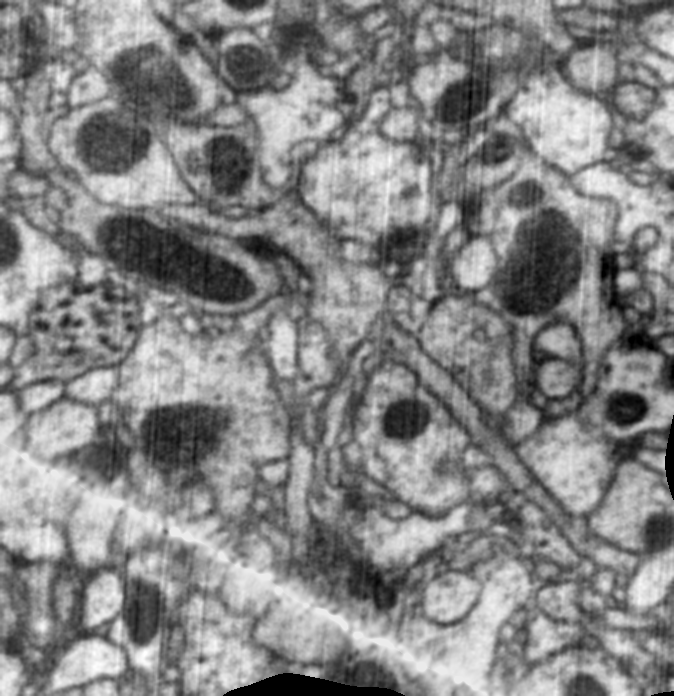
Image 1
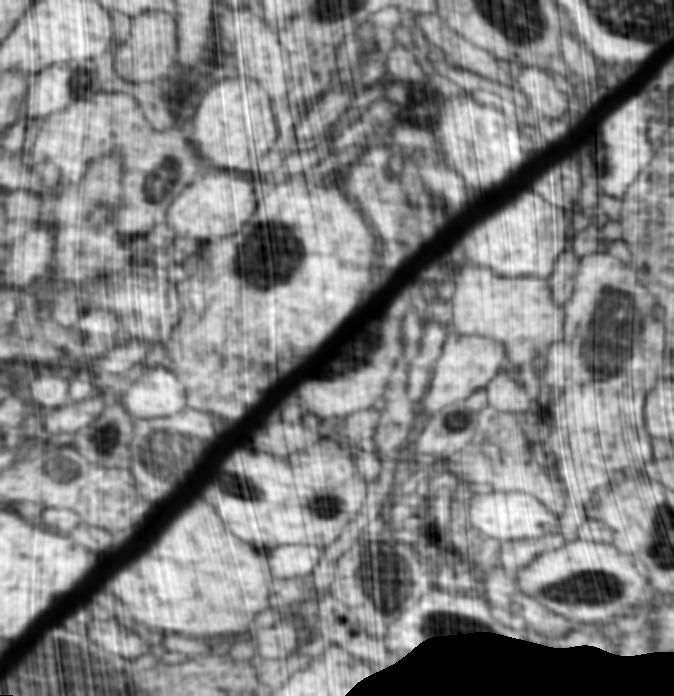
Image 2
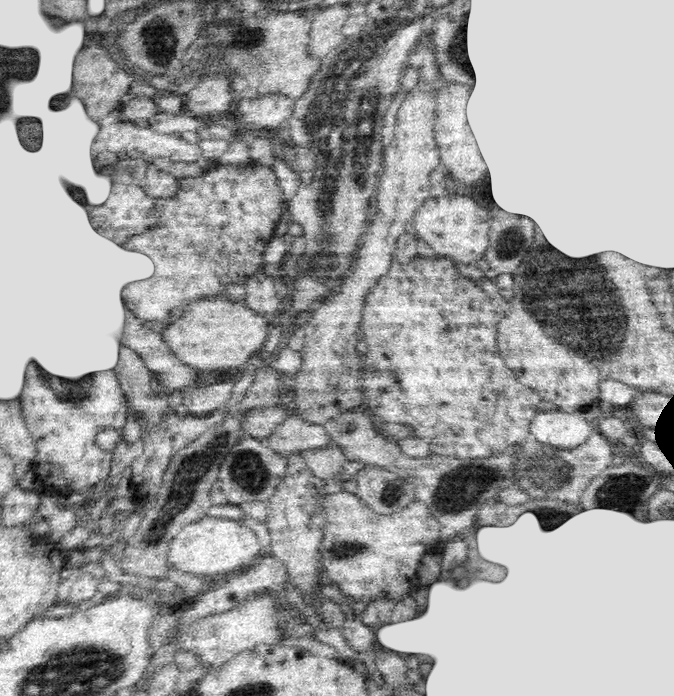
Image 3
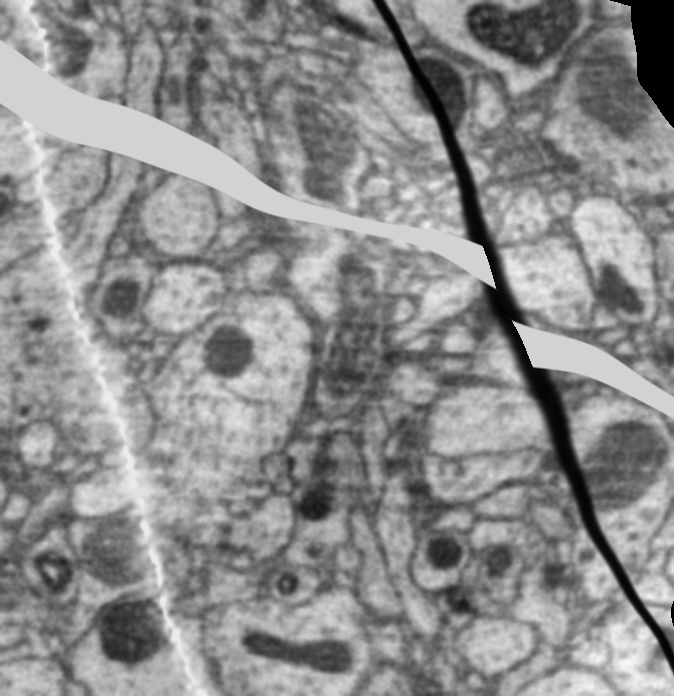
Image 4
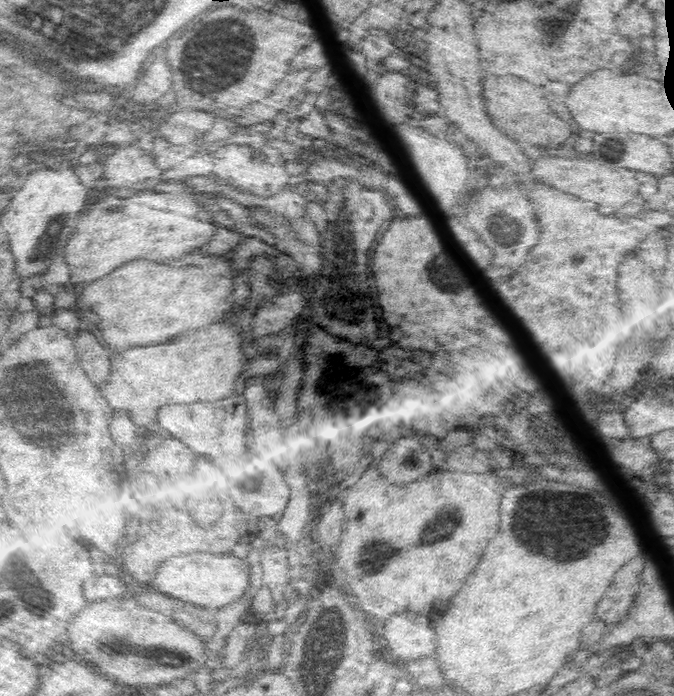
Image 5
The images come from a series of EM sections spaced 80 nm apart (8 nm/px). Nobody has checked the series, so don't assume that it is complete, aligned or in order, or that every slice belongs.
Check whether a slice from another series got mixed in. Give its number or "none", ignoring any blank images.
1

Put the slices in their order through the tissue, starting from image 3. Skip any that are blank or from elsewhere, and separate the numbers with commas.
3, 4, 5, 2

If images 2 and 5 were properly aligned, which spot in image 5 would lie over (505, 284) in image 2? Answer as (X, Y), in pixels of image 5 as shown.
(165, 351)

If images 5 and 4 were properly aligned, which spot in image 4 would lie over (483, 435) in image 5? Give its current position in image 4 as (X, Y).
(223, 566)

